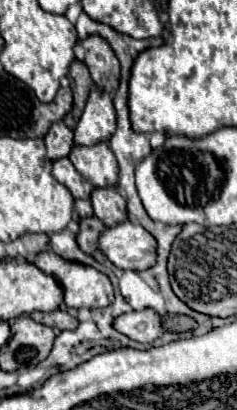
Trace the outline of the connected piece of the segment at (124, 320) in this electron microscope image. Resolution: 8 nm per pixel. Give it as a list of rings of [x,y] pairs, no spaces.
[[[146,308],[142,312],[128,312],[122,314],[116,322],[114,328],[122,334],[126,334],[128,338],[136,340],[136,342],[154,342],[160,334],[162,334],[162,322],[160,322],[160,314],[152,308]]]

